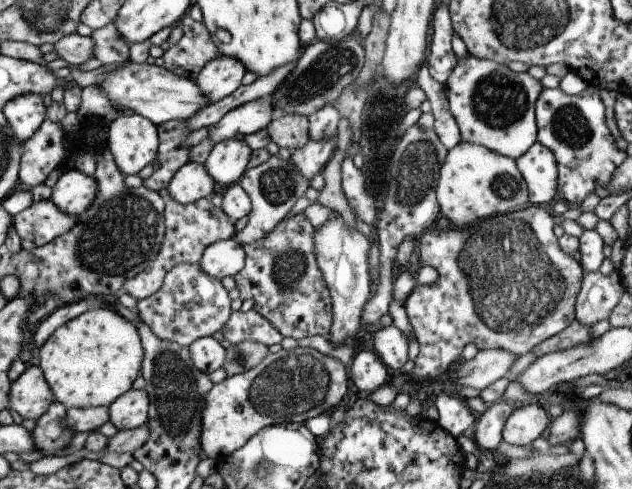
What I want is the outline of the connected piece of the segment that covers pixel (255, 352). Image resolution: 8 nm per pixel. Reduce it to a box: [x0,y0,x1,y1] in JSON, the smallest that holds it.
[222,341,267,376]

